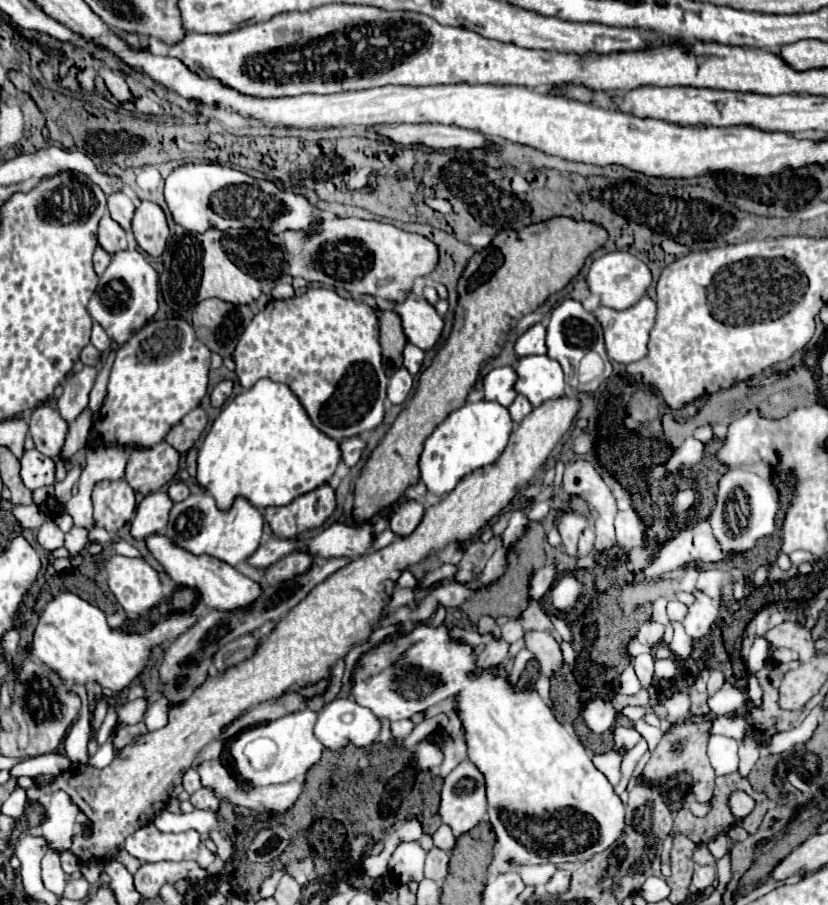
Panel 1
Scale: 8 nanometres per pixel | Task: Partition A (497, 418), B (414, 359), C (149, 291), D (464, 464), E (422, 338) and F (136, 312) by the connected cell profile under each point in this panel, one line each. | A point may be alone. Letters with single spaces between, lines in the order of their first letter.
A D
B
C F
E

